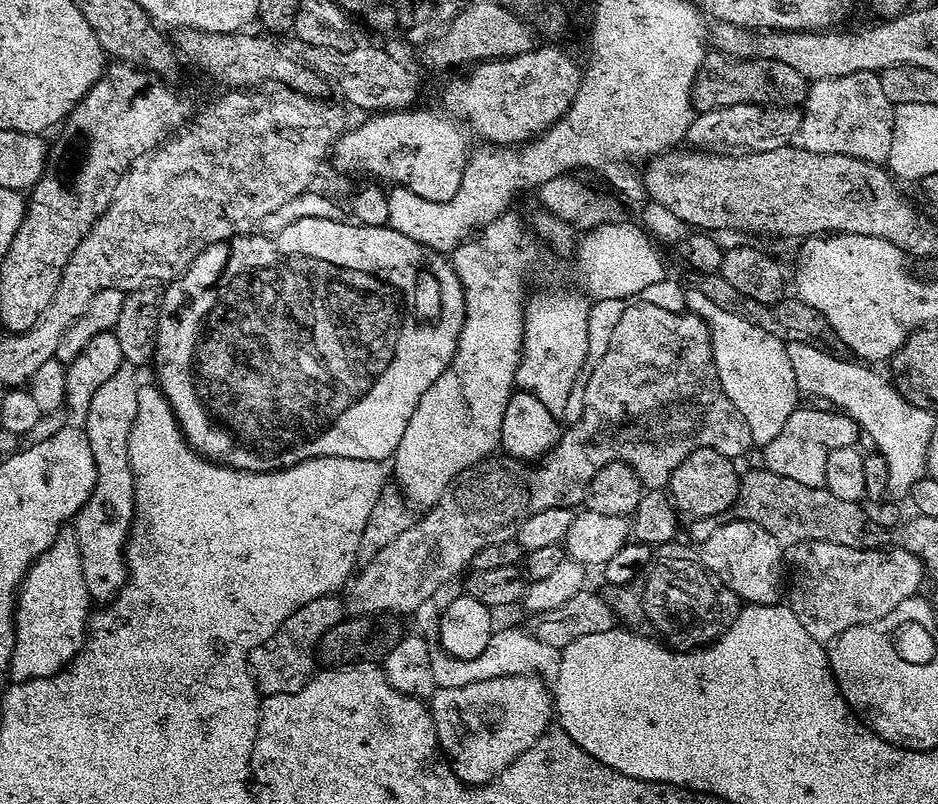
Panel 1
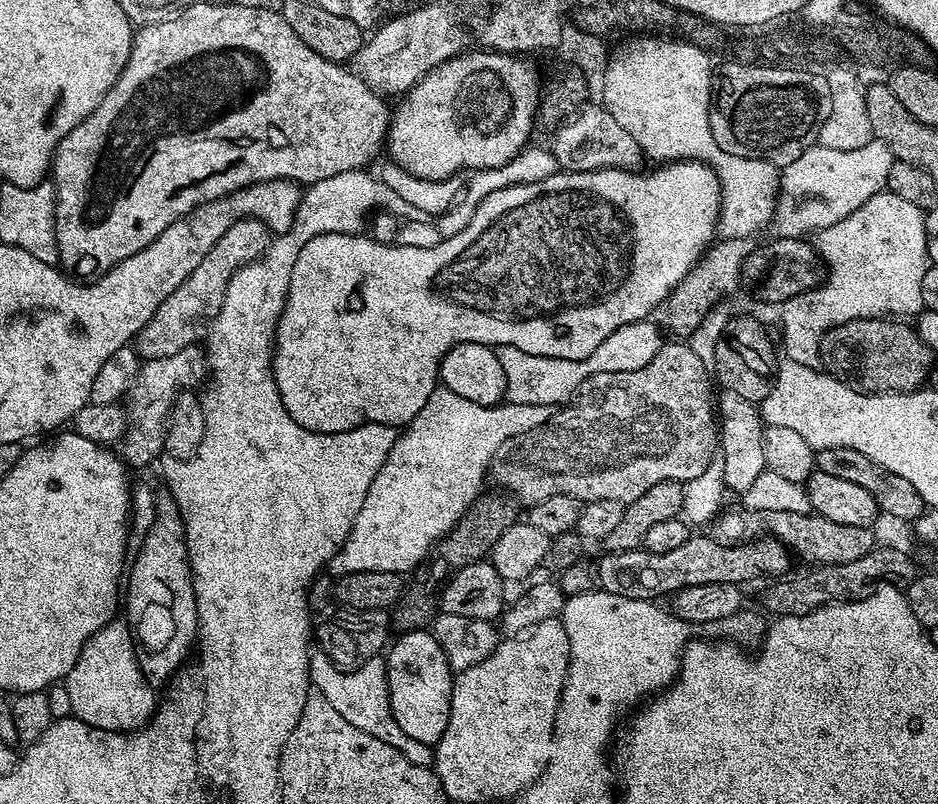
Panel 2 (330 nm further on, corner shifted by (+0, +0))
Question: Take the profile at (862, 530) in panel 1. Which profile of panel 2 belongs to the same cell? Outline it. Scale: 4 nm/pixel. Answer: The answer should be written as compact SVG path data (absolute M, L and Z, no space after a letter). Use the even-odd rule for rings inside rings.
M774 510L773 512L740 512L721 511L716 516L710 528L713 539L723 544L735 545L749 538L755 537L760 527L769 537L776 537L783 541L795 555L800 555L804 560L813 560L813 565L841 564L854 562L854 558L862 558L862 554L872 551L872 528L862 526L842 526L842 522L830 522L830 518L822 518L817 512L811 510L802 514L790 514L790 510Z

